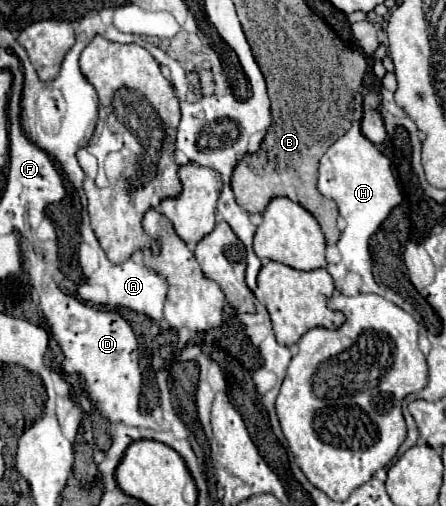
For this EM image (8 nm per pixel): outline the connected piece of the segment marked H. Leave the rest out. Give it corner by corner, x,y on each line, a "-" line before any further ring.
357,115
353,119
351,129
337,139
327,153
321,157
319,165
319,191
327,199
333,199
339,207
339,215
345,219
345,229
341,233
341,239
337,241
337,247
343,255
341,265
345,273
357,273
361,277
361,293
374,293
384,296
387,288
383,284
373,281
373,263
371,263
371,251
369,251
369,239
373,231
385,221
385,217
391,213
395,205
401,203
401,191
397,187
397,181
391,171
391,162
379,149
363,137
359,129
361,117

